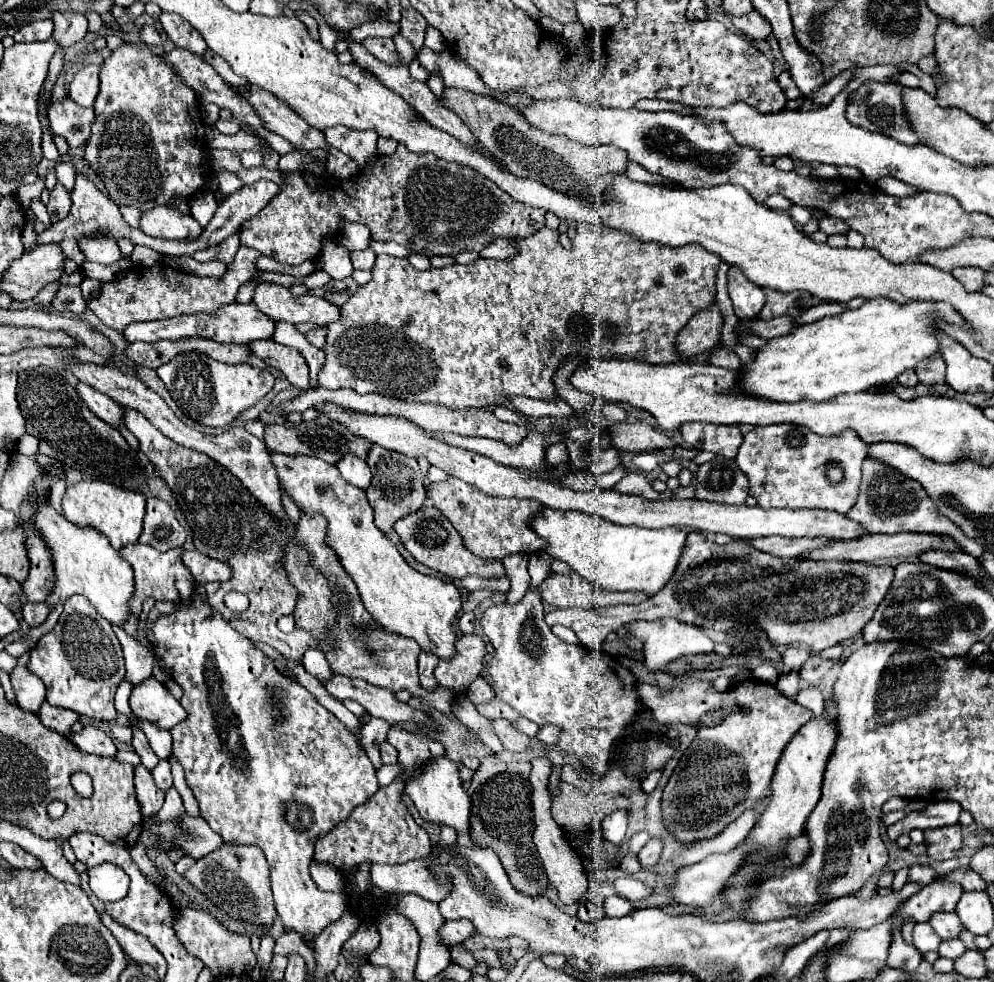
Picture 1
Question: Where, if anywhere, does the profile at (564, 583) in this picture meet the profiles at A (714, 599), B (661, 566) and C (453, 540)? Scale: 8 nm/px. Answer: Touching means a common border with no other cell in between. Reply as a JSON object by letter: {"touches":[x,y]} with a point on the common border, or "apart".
{"A":{"touches":[623,604]},"B":{"touches":[608,590]},"C":"apart"}

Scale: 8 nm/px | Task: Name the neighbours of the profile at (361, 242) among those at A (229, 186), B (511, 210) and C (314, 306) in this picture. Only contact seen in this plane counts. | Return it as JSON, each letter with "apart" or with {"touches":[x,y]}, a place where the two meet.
{"A":"apart","B":{"touches":[356,222]},"C":"apart"}

